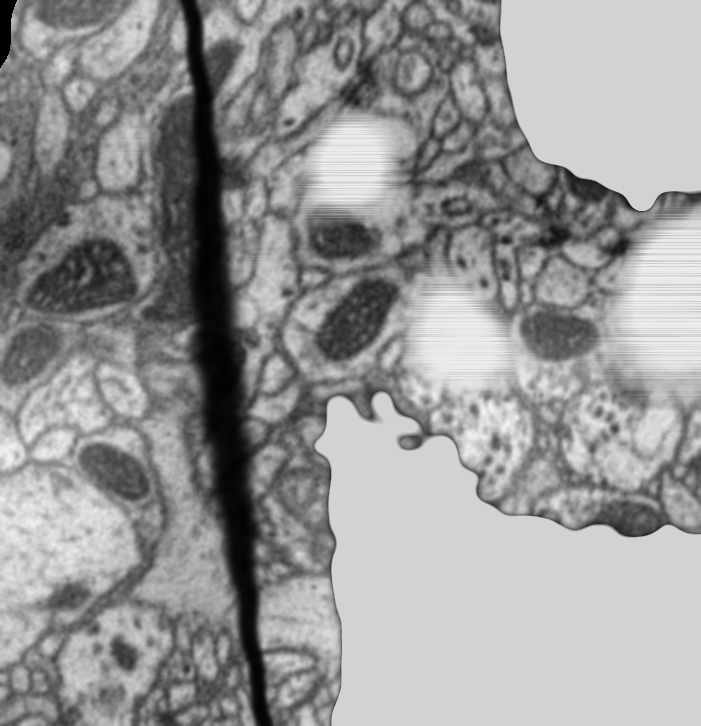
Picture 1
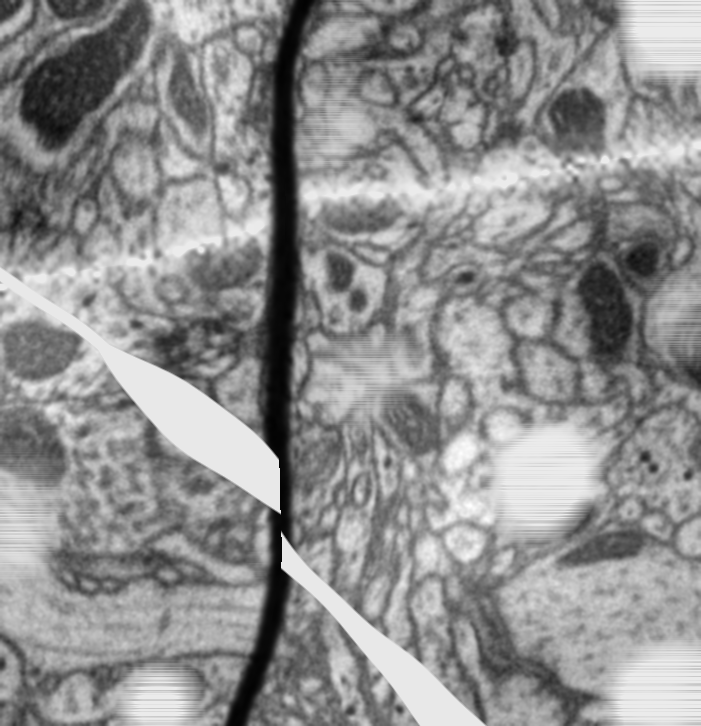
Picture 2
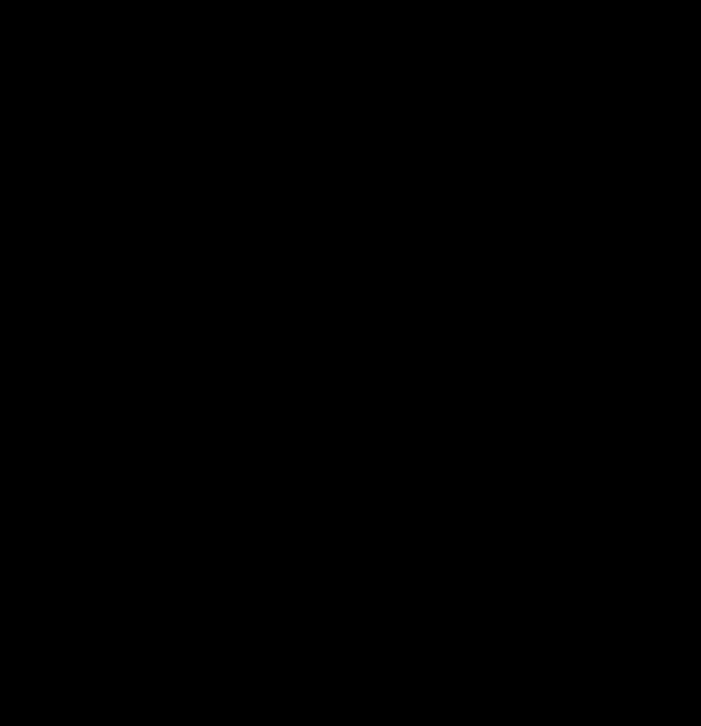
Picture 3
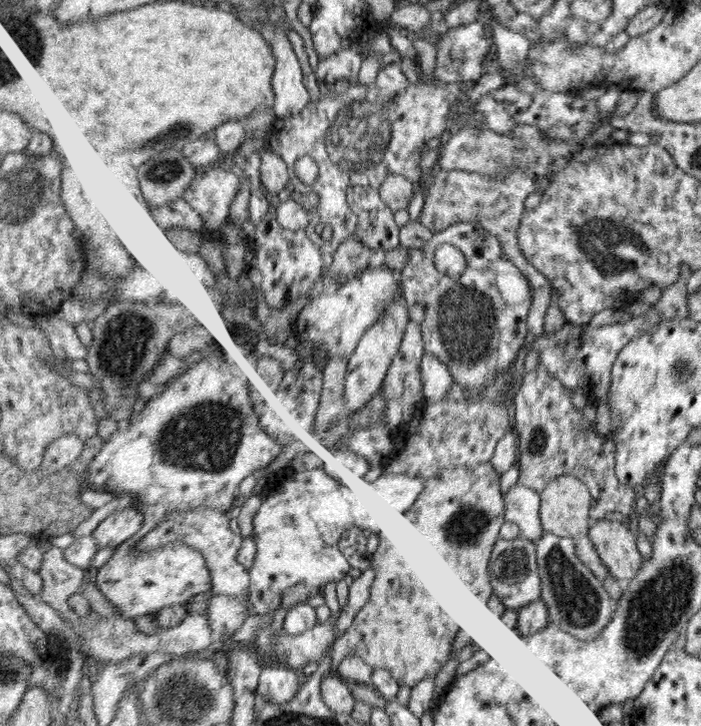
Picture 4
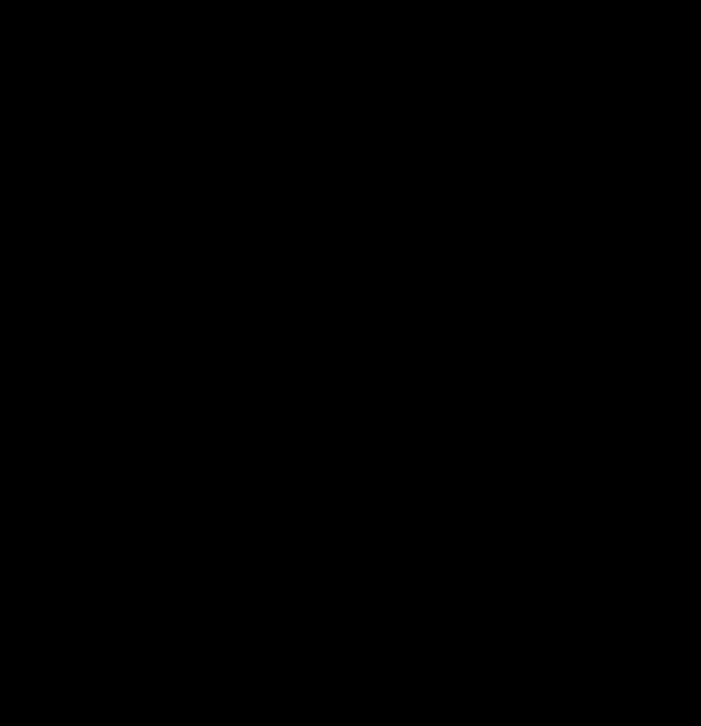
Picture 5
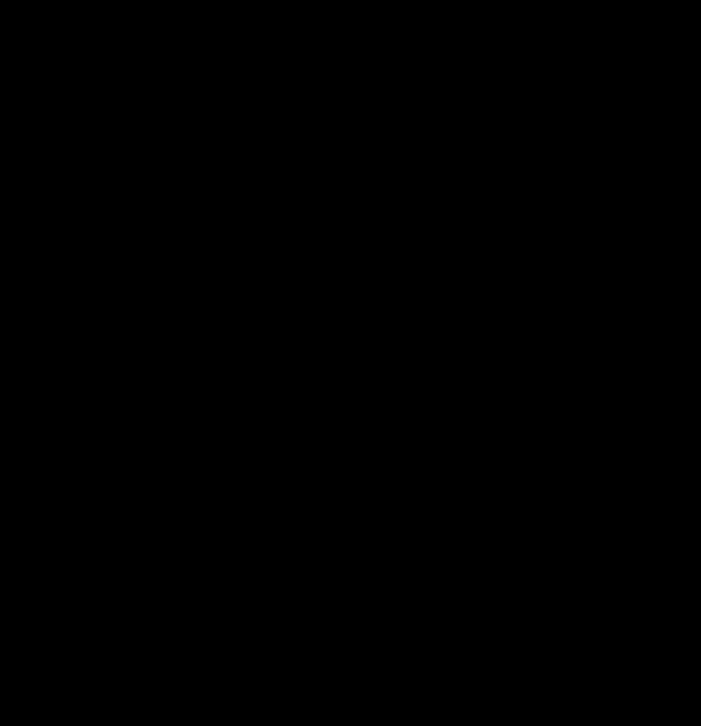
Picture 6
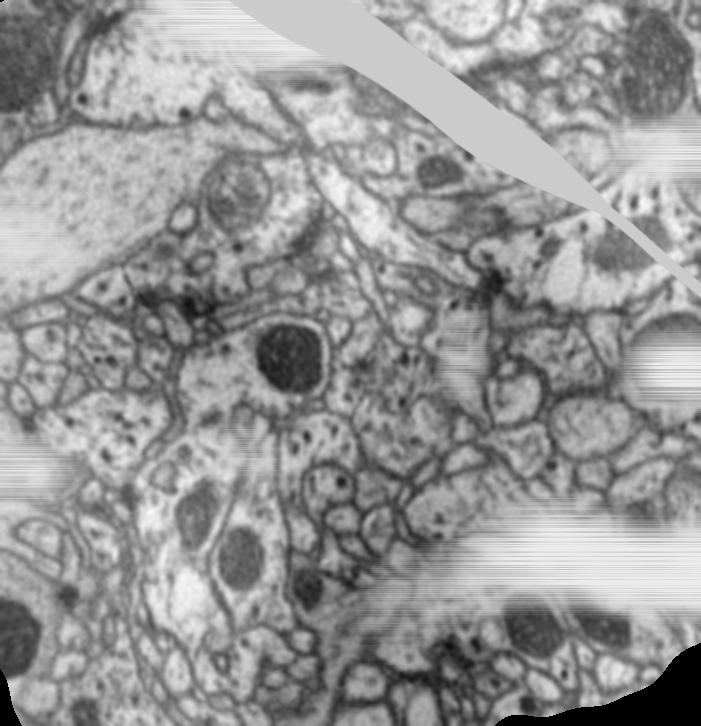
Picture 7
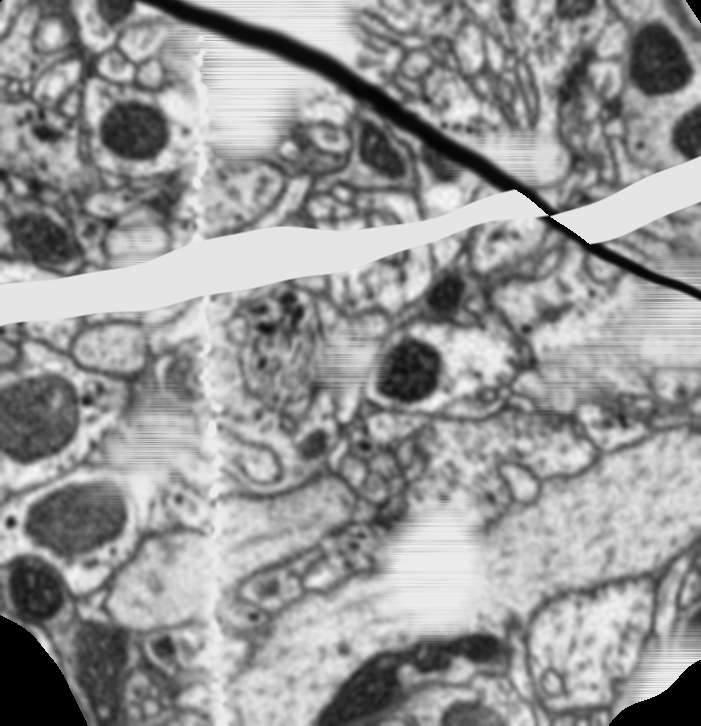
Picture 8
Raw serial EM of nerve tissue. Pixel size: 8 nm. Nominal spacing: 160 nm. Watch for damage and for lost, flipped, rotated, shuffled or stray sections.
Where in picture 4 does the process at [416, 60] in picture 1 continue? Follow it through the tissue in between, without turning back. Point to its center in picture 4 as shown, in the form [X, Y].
[302, 617]

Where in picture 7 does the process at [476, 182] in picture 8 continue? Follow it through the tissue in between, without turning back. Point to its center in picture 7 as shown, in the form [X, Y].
[247, 565]

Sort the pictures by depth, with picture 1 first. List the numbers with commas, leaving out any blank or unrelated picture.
1, 2, 4, 7, 8

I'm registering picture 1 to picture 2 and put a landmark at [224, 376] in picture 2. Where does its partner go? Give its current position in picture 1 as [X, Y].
[525, 460]

